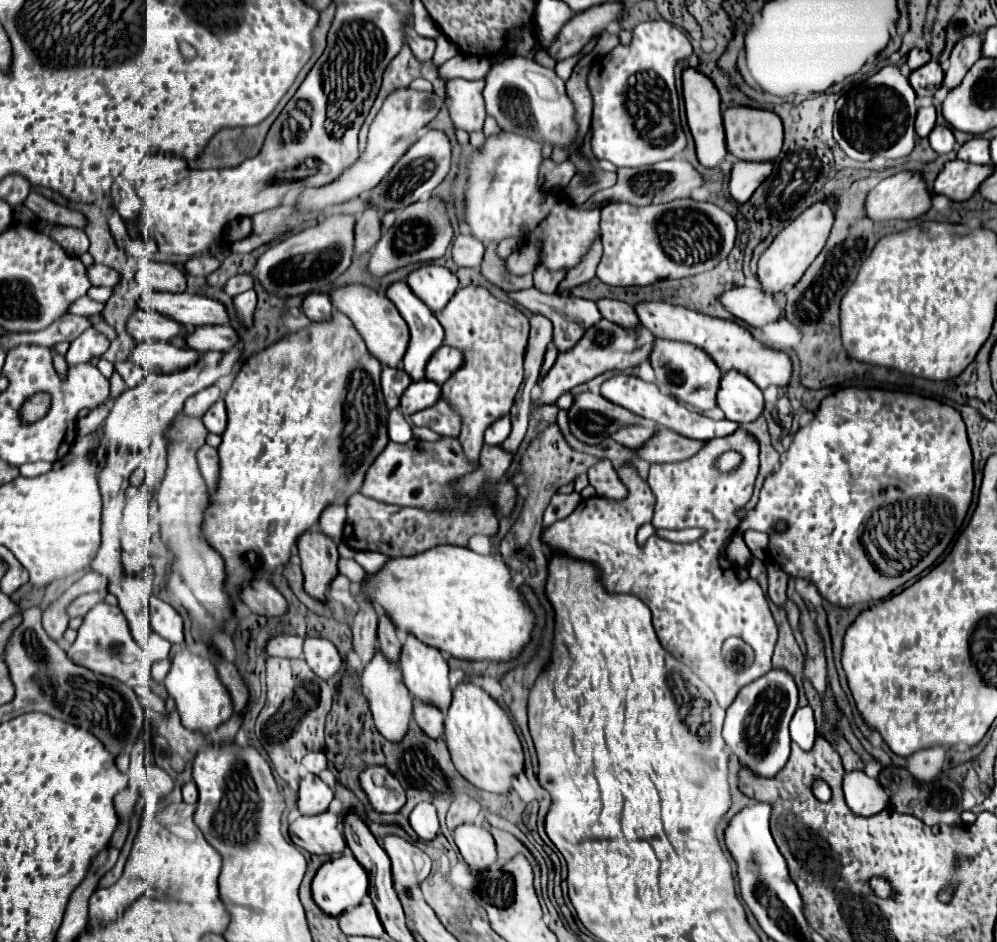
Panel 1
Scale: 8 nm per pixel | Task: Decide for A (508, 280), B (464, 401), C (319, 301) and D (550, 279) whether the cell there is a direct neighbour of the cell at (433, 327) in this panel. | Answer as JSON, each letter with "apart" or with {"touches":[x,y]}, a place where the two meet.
{"A":"apart","B":{"touches":[441,326]},"C":"apart","D":"apart"}

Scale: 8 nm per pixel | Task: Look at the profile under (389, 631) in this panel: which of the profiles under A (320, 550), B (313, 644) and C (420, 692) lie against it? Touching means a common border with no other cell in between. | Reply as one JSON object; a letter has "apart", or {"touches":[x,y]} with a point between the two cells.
{"A":"apart","B":"apart","C":{"touches":[400,653]}}

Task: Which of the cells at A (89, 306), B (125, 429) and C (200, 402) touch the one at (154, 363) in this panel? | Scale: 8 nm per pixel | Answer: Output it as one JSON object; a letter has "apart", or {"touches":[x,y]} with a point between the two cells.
{"A":"apart","B":{"touches":[184,368]},"C":"apart"}

